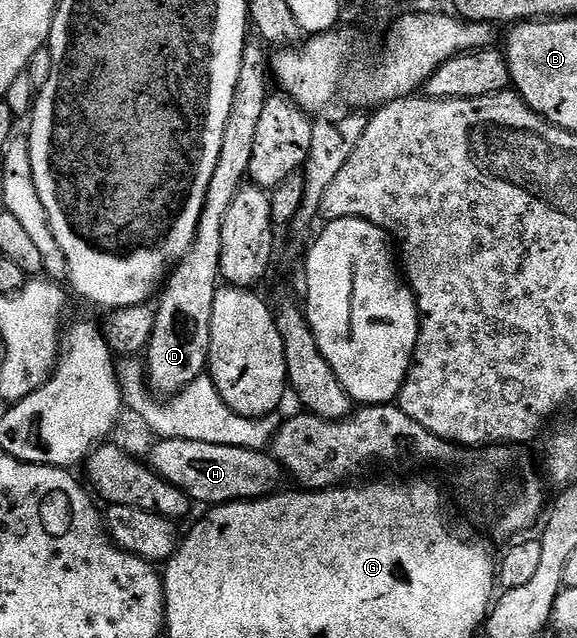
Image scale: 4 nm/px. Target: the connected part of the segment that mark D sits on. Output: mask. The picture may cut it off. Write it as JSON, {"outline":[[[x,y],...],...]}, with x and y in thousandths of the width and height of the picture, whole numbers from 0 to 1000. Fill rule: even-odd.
{"outline":[[[430,64],[418,94],[418,119],[411,119],[411,138],[404,144],[404,163],[397,168],[397,188],[390,188],[390,213],[383,213],[383,241],[376,245],[369,279],[362,282],[338,375],[328,395],[321,395],[317,406],[289,431],[272,461],[269,506],[251,550],[251,591],[269,621],[310,616],[360,578],[366,484],[369,464],[383,442],[383,357],[390,332],[397,332],[397,320],[404,320],[425,288],[432,245],[438,241],[438,219],[445,213],[445,193],[452,190],[452,174],[466,152],[466,85],[454,75],[447,64]]]}

